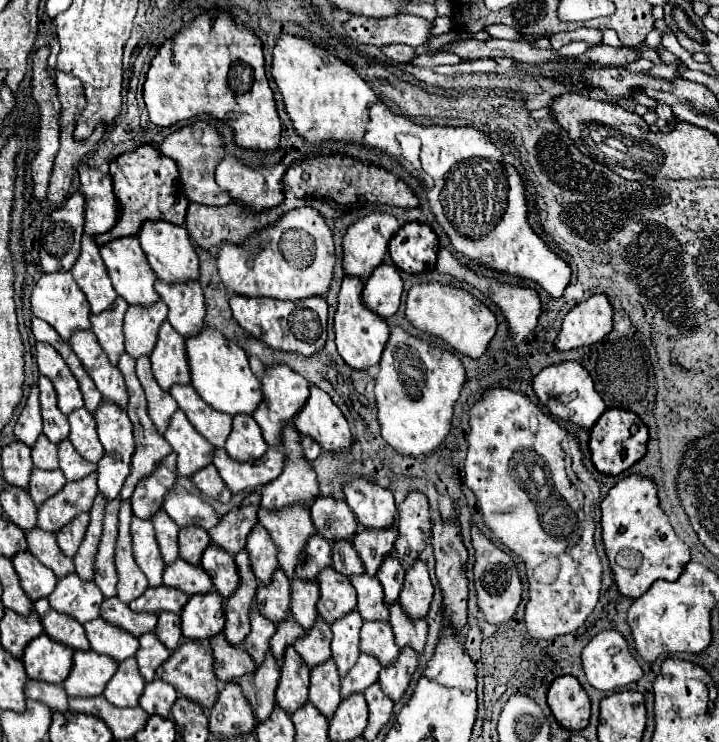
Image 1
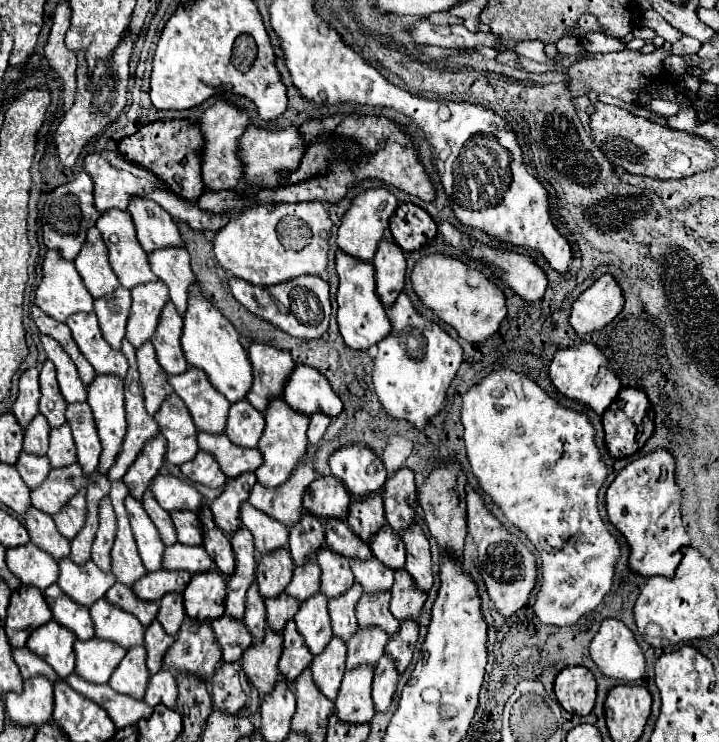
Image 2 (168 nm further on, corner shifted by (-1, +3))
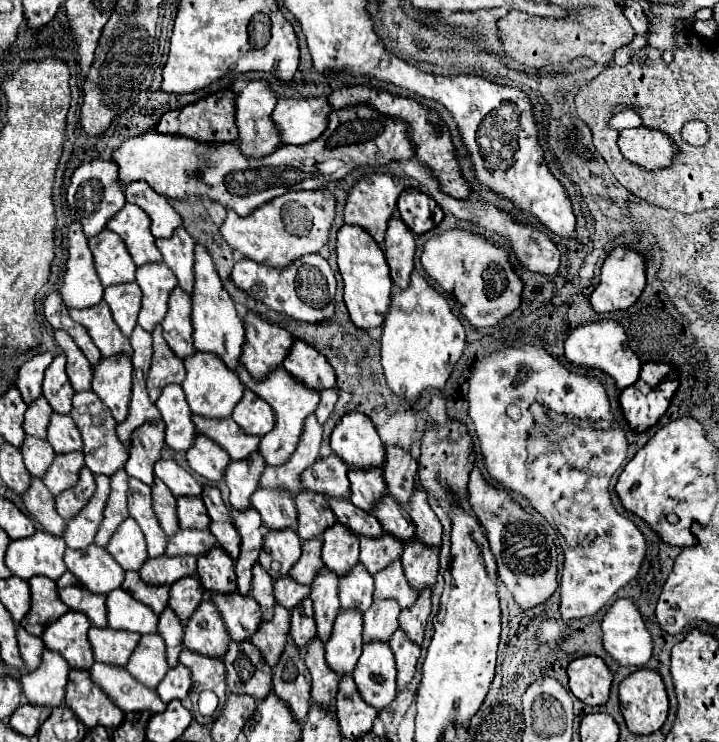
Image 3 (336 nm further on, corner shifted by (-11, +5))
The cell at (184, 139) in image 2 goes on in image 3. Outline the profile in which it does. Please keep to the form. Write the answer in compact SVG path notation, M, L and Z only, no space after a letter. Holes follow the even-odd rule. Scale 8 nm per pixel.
M220 91L210 95L198 103L186 105L176 111L168 111L162 115L160 123L154 127L160 135L180 135L194 139L198 143L228 143L236 139L236 125L234 125L234 93Z

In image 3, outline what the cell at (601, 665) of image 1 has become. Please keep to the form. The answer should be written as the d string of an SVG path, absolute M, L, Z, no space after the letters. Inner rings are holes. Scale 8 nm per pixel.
M618 599L602 619L604 649L622 667L644 667L652 657L652 639L638 607L630 599Z

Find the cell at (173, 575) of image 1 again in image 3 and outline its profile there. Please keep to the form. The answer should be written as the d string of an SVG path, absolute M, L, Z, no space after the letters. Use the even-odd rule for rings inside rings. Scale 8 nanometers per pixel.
M178 531L174 537L170 537L170 543L166 547L168 557L178 555L206 555L216 545L216 539L210 531Z

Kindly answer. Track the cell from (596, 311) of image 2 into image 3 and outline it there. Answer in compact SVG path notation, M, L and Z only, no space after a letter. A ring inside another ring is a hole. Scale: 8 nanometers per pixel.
M616 247L604 261L600 285L590 295L590 305L596 313L612 313L632 307L644 285L644 259L624 247Z

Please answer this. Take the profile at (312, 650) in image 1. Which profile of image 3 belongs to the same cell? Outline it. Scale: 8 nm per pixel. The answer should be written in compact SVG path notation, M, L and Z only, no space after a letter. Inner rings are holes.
M322 569L320 575L312 583L312 595L314 601L314 619L318 627L318 639L326 643L332 635L334 619L340 611L338 601L338 575L332 575L332 571Z

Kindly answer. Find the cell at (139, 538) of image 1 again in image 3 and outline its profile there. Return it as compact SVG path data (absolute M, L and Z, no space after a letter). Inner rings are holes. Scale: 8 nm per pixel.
M130 479L130 491L128 491L128 509L130 517L134 517L146 537L148 543L148 557L160 557L166 551L168 545L168 535L164 535L154 509L152 509L152 497L150 497L150 487Z

